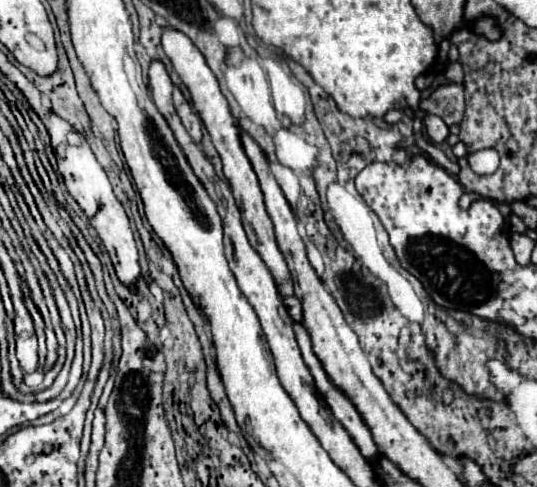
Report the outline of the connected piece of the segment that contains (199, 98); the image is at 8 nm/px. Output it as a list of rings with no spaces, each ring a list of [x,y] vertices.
[[[165,26],[163,28],[163,36],[161,36],[161,42],[163,42],[163,50],[165,54],[169,56],[173,68],[177,70],[179,78],[183,80],[183,84],[189,88],[189,94],[191,94],[191,102],[195,106],[195,110],[199,112],[209,136],[211,136],[211,142],[215,146],[215,150],[219,152],[221,156],[221,162],[223,162],[223,172],[225,172],[225,178],[229,180],[229,186],[231,186],[231,192],[233,192],[233,198],[241,210],[241,218],[243,218],[243,228],[247,232],[247,238],[251,242],[251,246],[257,250],[257,254],[263,258],[263,262],[267,264],[267,268],[271,270],[273,278],[275,278],[275,284],[277,284],[277,290],[289,310],[289,316],[293,320],[301,320],[301,304],[299,300],[295,298],[293,294],[293,284],[291,284],[291,276],[289,276],[289,268],[283,260],[283,254],[279,252],[277,248],[277,242],[275,242],[275,234],[273,234],[273,224],[271,224],[271,218],[267,214],[267,208],[265,208],[265,202],[263,202],[263,192],[259,188],[259,180],[257,180],[257,174],[243,150],[243,144],[241,144],[241,128],[237,126],[237,120],[233,118],[231,110],[229,110],[229,104],[227,104],[227,98],[221,94],[221,88],[219,88],[219,82],[213,74],[213,70],[207,66],[205,62],[205,56],[197,50],[197,46],[191,42],[191,38],[187,38],[185,34],[179,34],[179,30],[171,30],[171,26]]]

